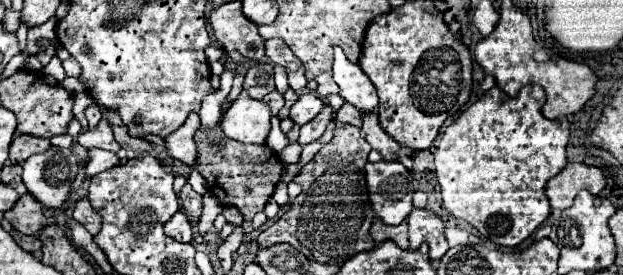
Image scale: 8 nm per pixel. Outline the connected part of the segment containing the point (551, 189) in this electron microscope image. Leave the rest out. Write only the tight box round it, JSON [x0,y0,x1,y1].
[545,162,605,210]

